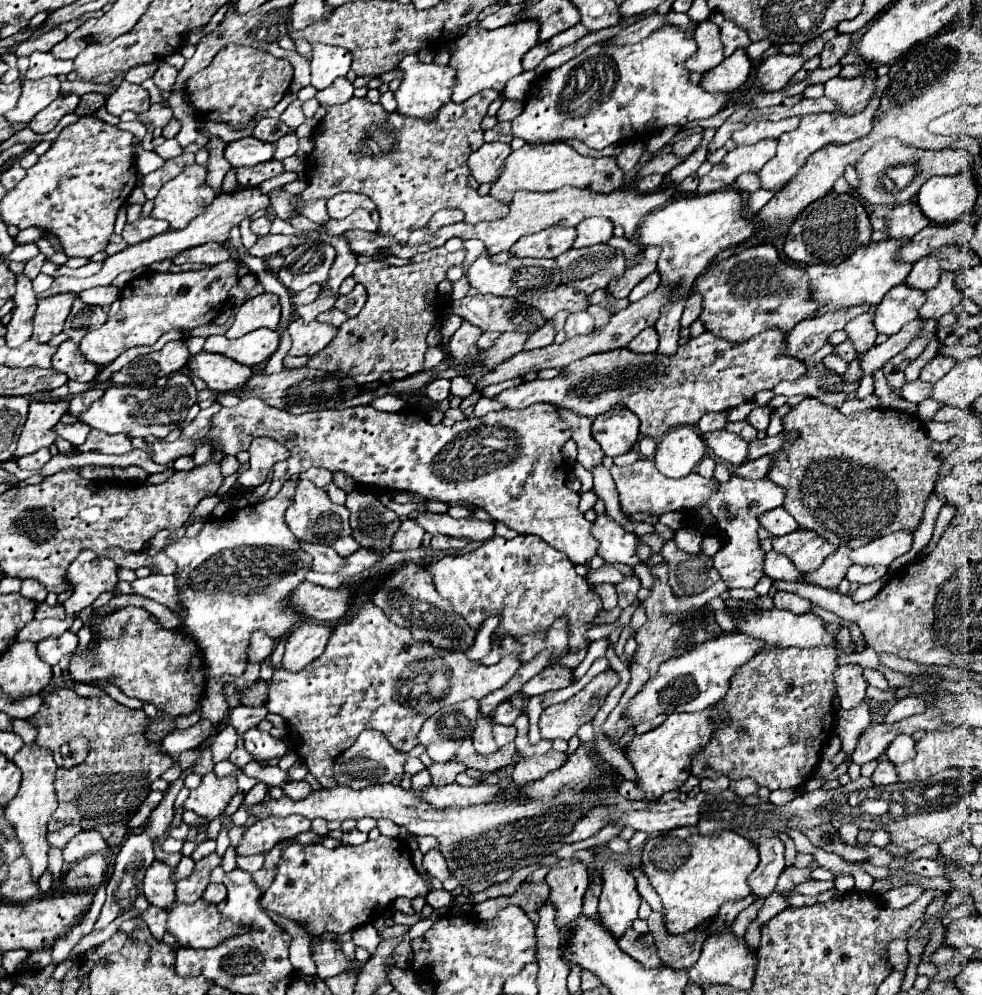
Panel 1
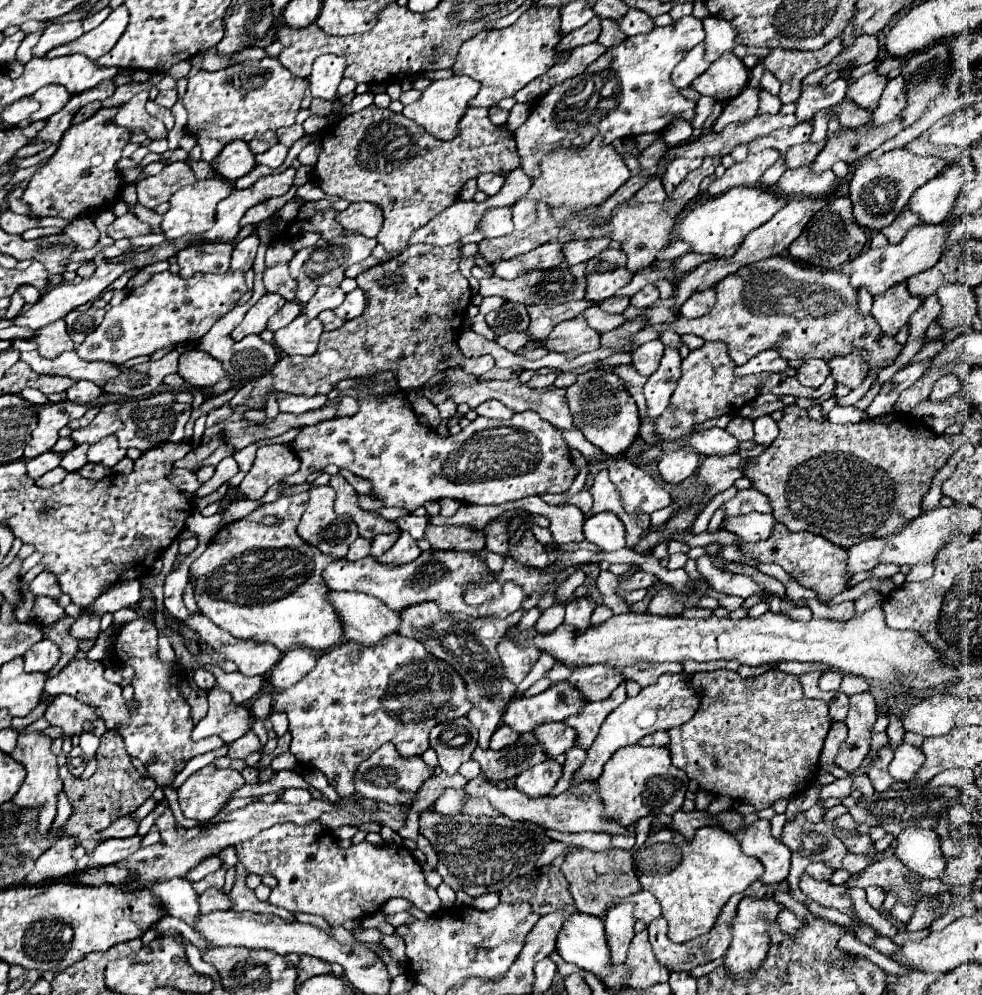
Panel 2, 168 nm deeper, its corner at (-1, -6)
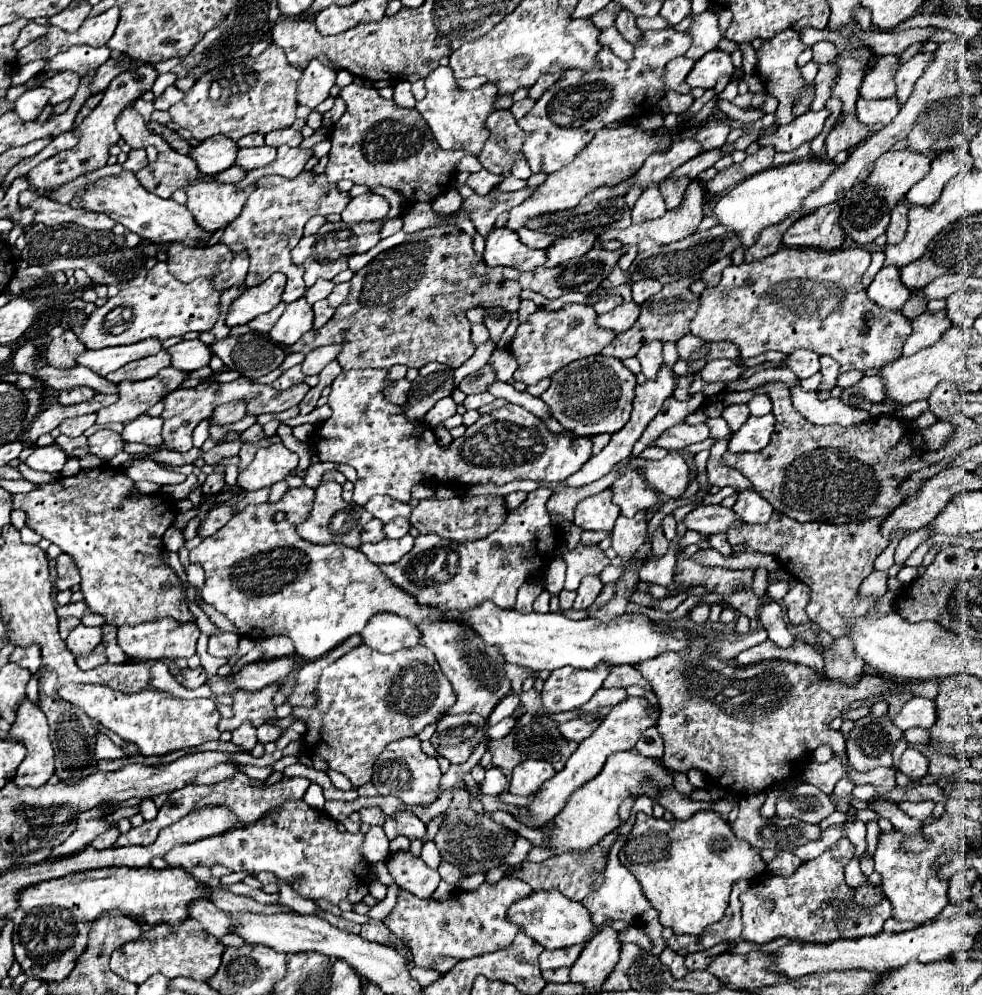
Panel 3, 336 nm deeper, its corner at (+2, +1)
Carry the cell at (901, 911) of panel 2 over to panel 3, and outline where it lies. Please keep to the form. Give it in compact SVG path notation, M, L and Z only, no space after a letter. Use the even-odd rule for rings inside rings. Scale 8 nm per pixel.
M839 839L829 851L821 853L817 859L805 861L791 877L765 875L751 883L751 887L741 895L743 903L743 933L741 939L749 943L769 943L777 937L801 939L811 943L831 943L835 939L877 935L883 931L885 919L891 917L891 903L887 899L879 901L871 911L853 899L855 889L843 879L845 865L853 859L855 847L847 839Z

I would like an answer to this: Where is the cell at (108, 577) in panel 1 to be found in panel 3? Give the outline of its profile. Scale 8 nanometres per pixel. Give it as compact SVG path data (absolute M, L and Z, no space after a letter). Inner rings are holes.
M79 625L77 629L71 631L69 639L67 639L67 647L73 653L75 659L79 657L87 657L93 653L93 649L101 643L101 629L99 627L85 627Z

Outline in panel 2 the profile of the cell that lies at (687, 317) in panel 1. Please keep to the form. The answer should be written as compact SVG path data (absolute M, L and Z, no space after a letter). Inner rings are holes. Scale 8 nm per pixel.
M710 288L710 290L704 290L704 292L696 292L694 296L690 296L684 304L682 304L682 308L680 308L680 316L684 316L684 318L700 318L700 316L704 316L712 306L714 306L714 302L716 302L716 294L714 294L714 290Z

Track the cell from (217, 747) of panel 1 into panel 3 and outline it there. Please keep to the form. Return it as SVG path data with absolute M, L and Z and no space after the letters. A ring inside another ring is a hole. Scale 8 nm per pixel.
M245 721L241 727L237 727L237 729L233 731L231 743L239 745L239 747L243 747L243 749L247 749L247 751L251 751L251 749L257 745L257 733L255 733L255 727L253 727L249 721Z

